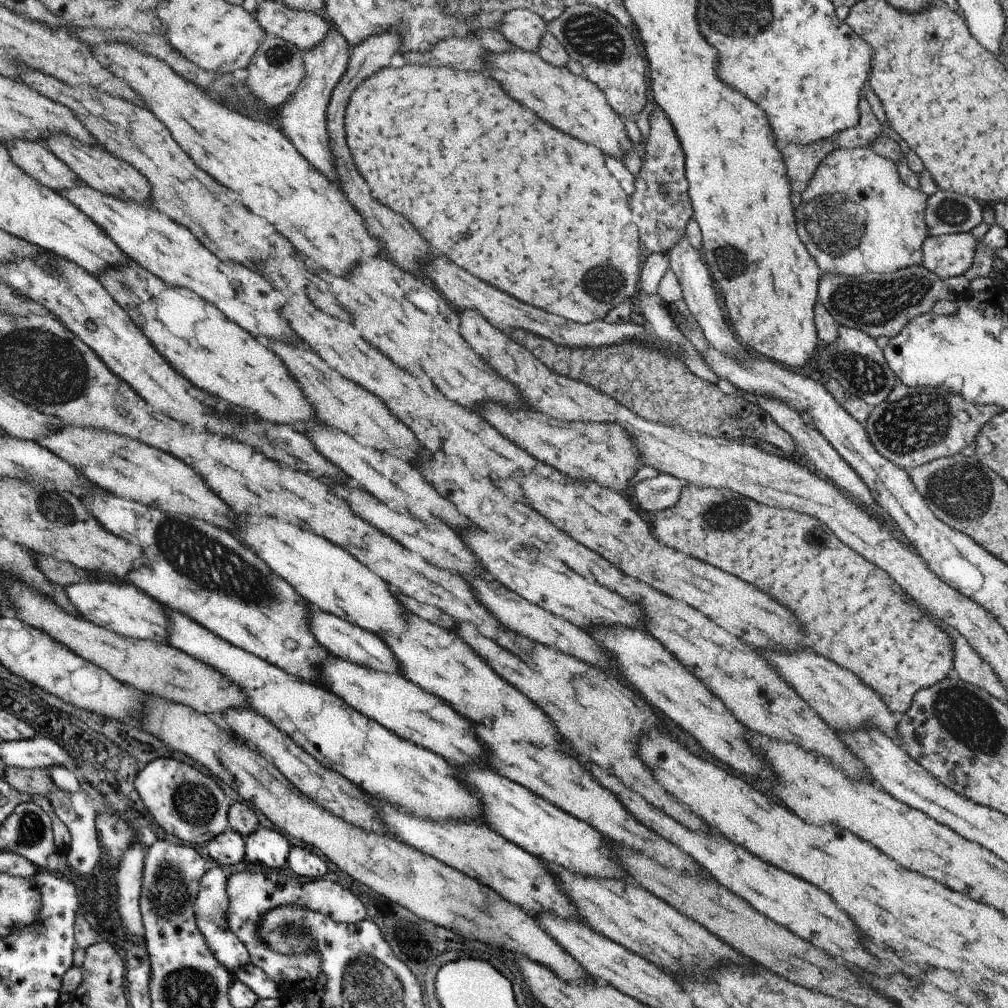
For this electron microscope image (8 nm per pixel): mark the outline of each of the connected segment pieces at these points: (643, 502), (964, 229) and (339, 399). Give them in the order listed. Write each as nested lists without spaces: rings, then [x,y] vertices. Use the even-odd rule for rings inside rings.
[[[660,473],[656,478],[638,482],[630,491],[630,498],[642,510],[654,514],[672,508],[678,503],[685,481]]]
[[[939,190],[927,199],[925,222],[929,236],[970,233],[983,222],[983,211],[970,196]]]
[[[268,338],[264,343],[284,362],[291,376],[299,382],[304,397],[311,402],[312,408],[315,408],[318,421],[328,427],[342,430],[363,446],[372,446],[376,450],[382,450],[413,464],[414,456],[420,452],[420,442],[416,440],[415,434],[389,411],[382,400],[355,384],[354,381],[341,376],[322,357],[316,356],[311,348],[308,350],[298,342],[296,346],[290,346],[284,340],[280,342],[272,338]]]

